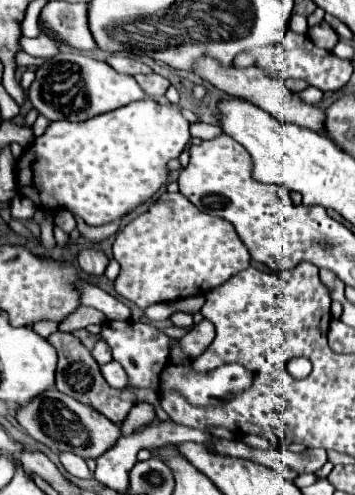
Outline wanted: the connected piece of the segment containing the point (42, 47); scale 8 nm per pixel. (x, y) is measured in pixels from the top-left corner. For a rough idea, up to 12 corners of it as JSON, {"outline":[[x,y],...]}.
{"outline":[[43,29],[37,39],[23,37],[21,45],[33,57],[53,57],[57,43]]}

